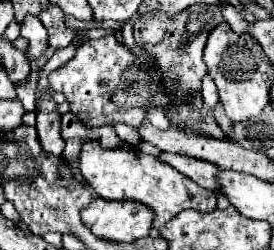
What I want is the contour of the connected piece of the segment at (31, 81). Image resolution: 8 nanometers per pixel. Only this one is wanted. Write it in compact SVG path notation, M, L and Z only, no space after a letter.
M32 70L30 78L26 80L24 88L16 88L16 94L20 98L20 102L24 104L26 110L34 110L36 108L36 84L40 78L40 70Z

